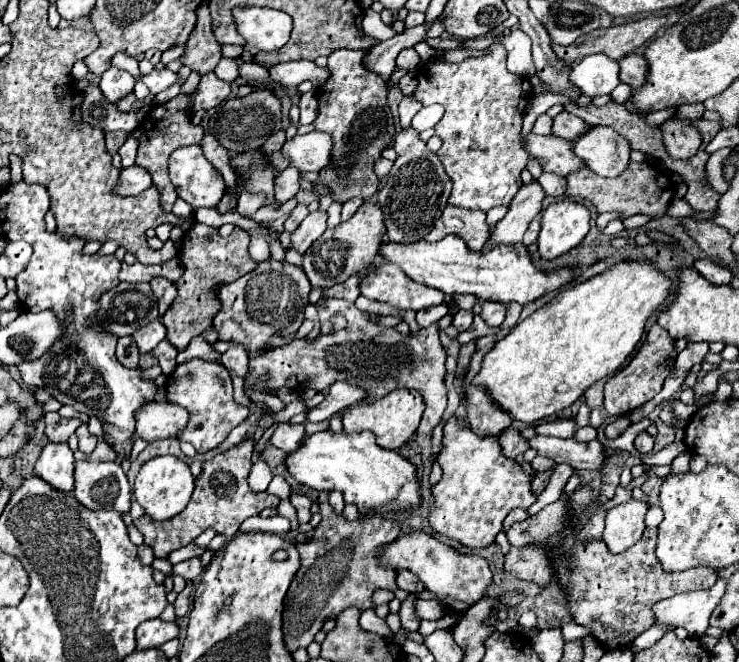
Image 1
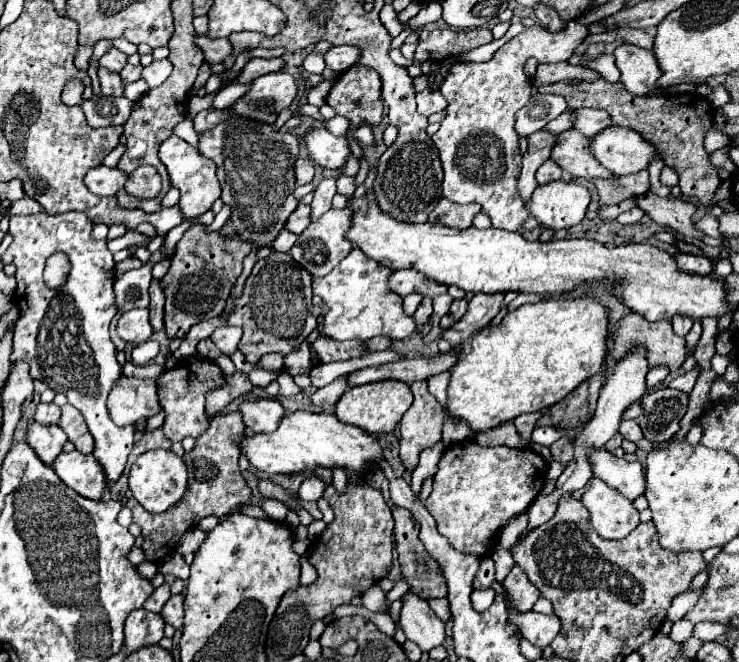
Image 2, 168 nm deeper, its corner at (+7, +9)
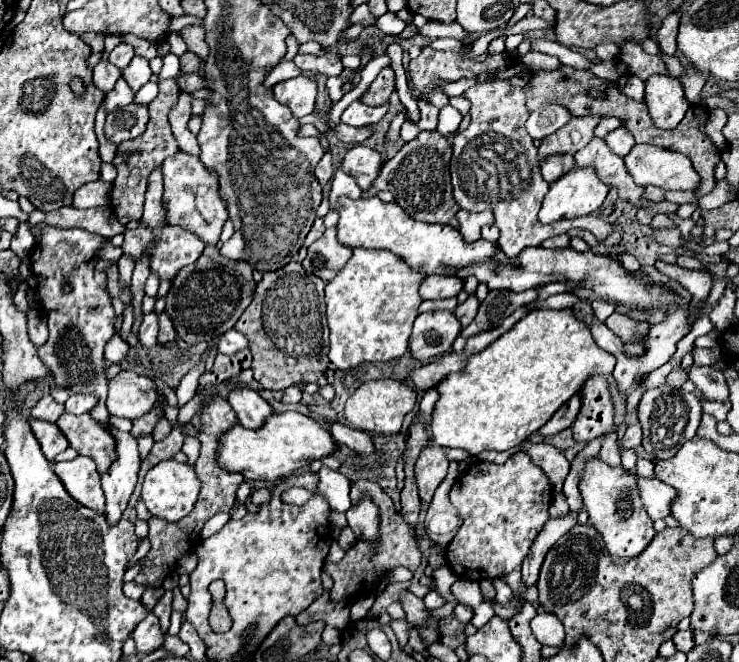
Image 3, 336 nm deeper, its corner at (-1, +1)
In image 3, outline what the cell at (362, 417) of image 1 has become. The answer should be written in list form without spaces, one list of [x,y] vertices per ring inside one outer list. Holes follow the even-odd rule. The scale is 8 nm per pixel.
[[[388,378],[374,380],[354,390],[354,394],[348,398],[344,406],[344,416],[346,422],[356,430],[374,432],[374,434],[398,434],[402,430],[404,418],[414,410],[416,400],[418,400],[416,390],[400,380],[388,380]]]

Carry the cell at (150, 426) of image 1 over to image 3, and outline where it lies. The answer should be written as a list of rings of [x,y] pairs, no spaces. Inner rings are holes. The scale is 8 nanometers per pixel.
[[[124,370],[110,380],[106,408],[112,416],[136,420],[148,414],[158,400],[154,380],[138,376],[132,370]]]

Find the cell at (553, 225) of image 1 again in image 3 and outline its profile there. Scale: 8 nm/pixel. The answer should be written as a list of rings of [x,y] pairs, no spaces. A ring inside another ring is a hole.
[[[574,166],[572,172],[550,184],[538,218],[542,224],[550,224],[560,218],[588,216],[602,206],[606,194],[608,188],[600,182],[592,168]]]

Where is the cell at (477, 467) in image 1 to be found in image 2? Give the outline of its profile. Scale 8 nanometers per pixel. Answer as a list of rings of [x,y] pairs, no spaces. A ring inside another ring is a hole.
[[[464,440],[450,446],[444,452],[438,464],[438,472],[434,476],[434,490],[426,502],[426,508],[438,524],[438,532],[448,538],[454,550],[484,558],[496,546],[500,530],[510,520],[524,514],[530,508],[530,504],[536,500],[536,496],[542,492],[542,478],[546,482],[546,468],[548,468],[548,462],[542,460],[542,456],[538,456],[530,448],[524,448],[524,450],[516,450],[508,446],[482,448],[476,442]]]

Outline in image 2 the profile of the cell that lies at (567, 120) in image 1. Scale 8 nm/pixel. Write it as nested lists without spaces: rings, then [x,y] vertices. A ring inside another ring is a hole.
[[[580,108],[580,110],[574,110],[574,114],[576,114],[574,128],[580,130],[588,138],[592,138],[592,136],[600,134],[600,130],[606,130],[608,126],[612,126],[612,120],[608,118],[608,114],[604,110]]]

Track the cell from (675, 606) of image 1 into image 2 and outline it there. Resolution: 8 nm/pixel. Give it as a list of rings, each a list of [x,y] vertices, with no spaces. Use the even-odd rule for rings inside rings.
[[[678,620],[678,622],[674,622],[674,626],[672,626],[672,640],[676,642],[676,644],[680,644],[680,642],[684,642],[686,638],[690,638],[692,636],[692,622],[688,622],[688,620]]]

